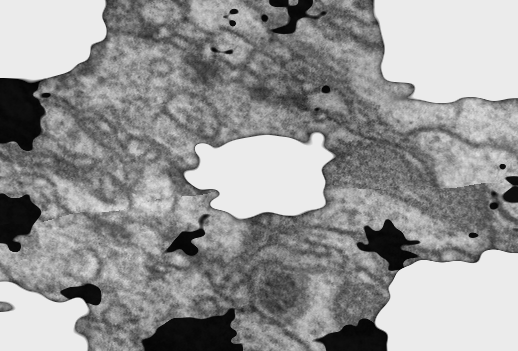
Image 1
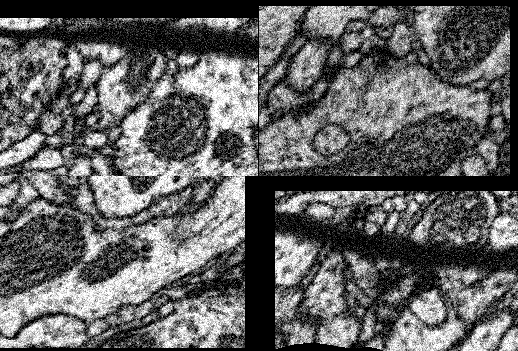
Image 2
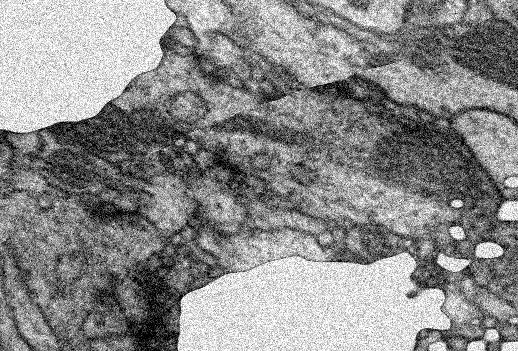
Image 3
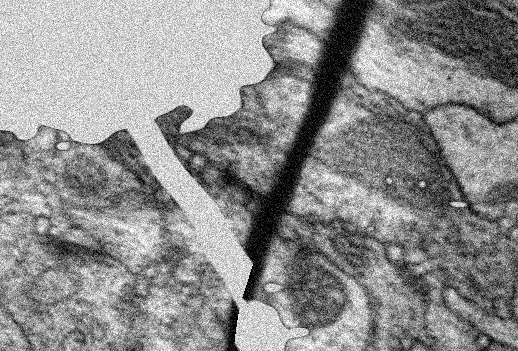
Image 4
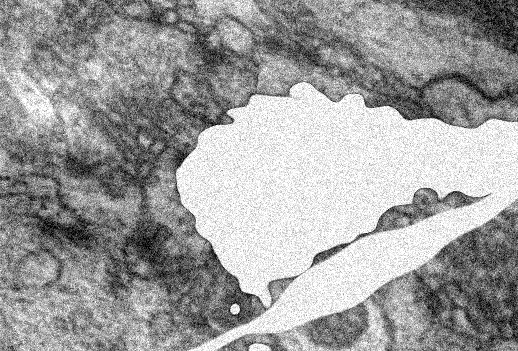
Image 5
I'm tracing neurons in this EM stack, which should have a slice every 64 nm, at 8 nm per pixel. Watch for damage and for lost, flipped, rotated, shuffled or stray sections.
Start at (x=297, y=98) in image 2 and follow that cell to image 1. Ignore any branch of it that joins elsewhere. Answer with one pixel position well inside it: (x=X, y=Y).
(x=262, y=65)

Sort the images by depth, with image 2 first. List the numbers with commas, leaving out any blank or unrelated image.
2, 3, 4, 5, 1

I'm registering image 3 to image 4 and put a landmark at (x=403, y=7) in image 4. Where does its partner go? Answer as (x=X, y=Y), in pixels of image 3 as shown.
(x=381, y=40)

